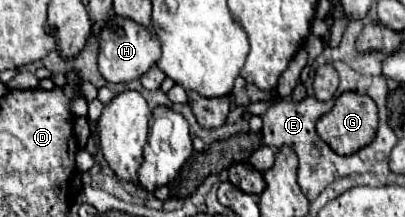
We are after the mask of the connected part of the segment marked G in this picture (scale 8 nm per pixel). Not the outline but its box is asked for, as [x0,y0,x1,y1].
[317,92,377,156]

